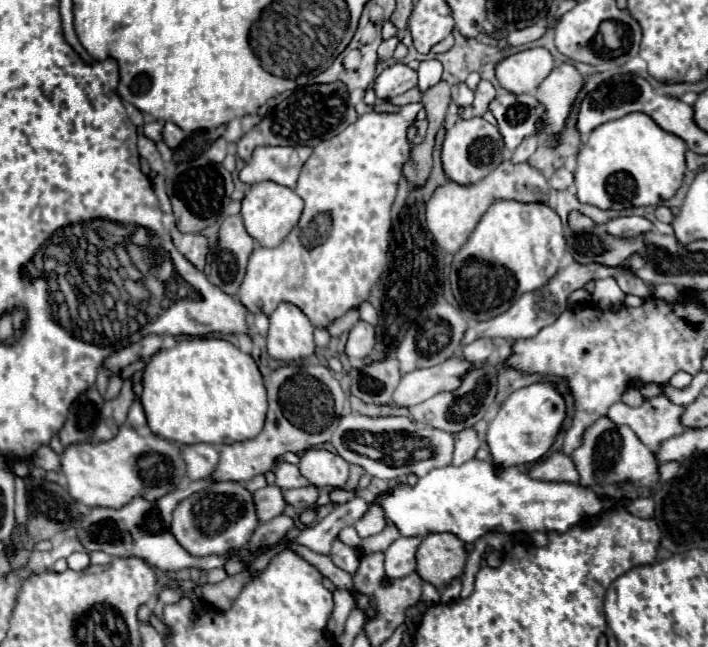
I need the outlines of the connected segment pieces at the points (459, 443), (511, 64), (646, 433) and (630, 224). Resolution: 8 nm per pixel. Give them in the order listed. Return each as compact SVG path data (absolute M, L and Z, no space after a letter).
M463 430L455 436L455 452L453 452L453 466L461 466L467 460L475 458L475 452L479 450L481 442L475 434L475 430Z
M545 48L517 52L497 64L499 84L513 94L533 92L555 68L555 60Z
M659 394L653 398L645 398L643 404L637 408L617 402L609 408L607 416L615 424L629 426L643 444L647 444L651 450L657 450L663 440L685 432L685 426L681 424L683 410L685 406L677 406L665 394Z
M629 216L629 218L615 218L607 222L607 232L611 232L611 236L637 236L643 232L653 230L653 224L647 218L641 216Z

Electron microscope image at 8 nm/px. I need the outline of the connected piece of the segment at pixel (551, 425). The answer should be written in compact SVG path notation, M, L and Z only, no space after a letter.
M535 382L521 390L515 390L499 408L487 430L487 444L493 456L493 462L503 468L537 462L547 454L555 436L561 430L561 424L567 414L565 398L557 392L551 382Z

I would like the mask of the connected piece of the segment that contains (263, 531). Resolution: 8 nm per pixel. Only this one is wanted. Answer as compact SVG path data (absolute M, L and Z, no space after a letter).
M279 514L277 518L269 520L269 522L261 522L253 534L253 538L249 540L249 548L251 550L257 550L257 548L263 548L263 546L271 546L275 542L279 542L287 530L293 526L293 518L291 516L285 516L285 514Z

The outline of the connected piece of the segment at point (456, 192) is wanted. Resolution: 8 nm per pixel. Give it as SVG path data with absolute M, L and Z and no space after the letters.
M503 160L499 168L495 168L489 176L479 180L479 184L461 186L455 182L447 182L439 186L431 200L427 202L427 226L437 240L437 244L449 252L455 254L471 236L477 222L481 220L483 212L489 208L495 200L519 200L519 202L547 202L547 180L545 176L531 168L529 164L513 164L509 160Z

